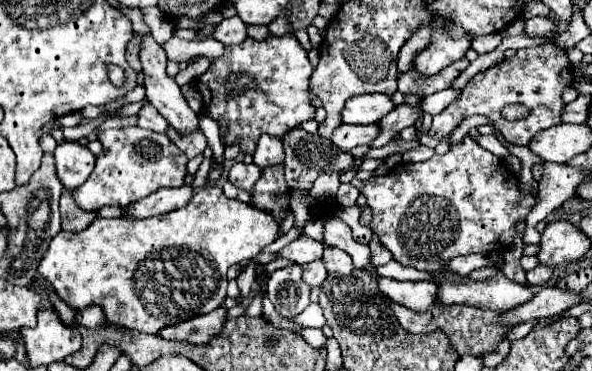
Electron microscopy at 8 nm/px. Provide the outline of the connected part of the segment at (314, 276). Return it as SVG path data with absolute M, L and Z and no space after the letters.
M321 259L303 265L303 279L311 289L321 285L325 281L325 275L327 275L327 271L325 271L325 265L321 263Z

